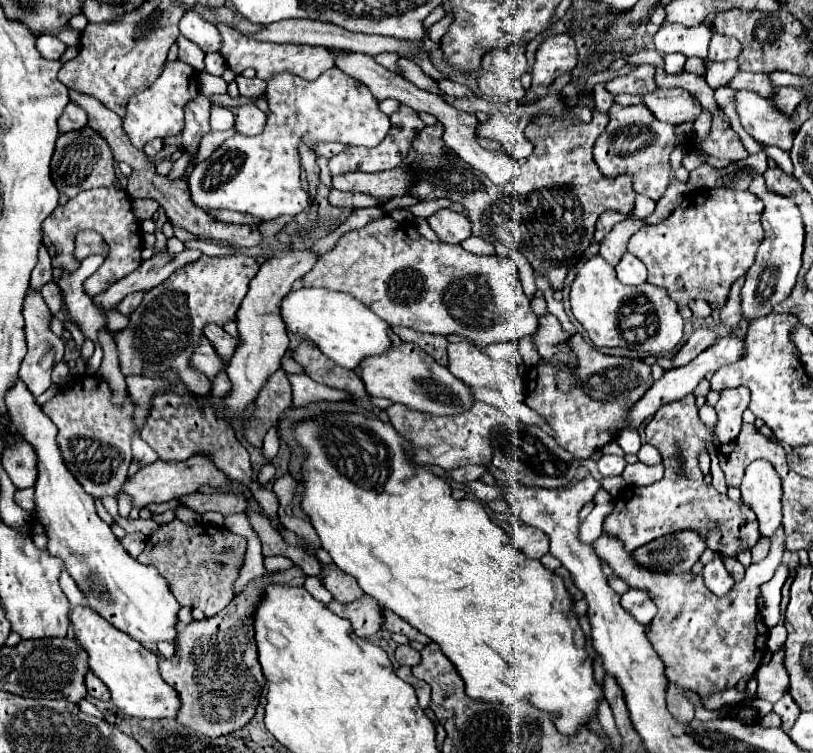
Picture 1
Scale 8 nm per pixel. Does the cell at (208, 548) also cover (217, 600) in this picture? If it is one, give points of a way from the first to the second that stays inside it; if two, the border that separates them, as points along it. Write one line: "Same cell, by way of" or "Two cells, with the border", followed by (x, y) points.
Same cell, by way of (212, 575)

